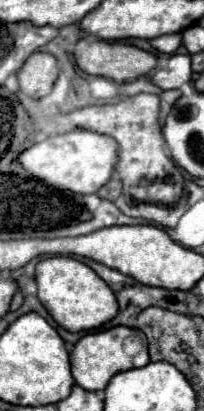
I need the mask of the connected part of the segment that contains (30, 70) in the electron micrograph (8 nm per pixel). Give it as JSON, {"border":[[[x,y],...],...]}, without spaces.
{"border":[[[47,52],[31,54],[25,60],[25,64],[21,66],[21,70],[17,72],[19,88],[29,98],[47,96],[57,80],[57,76],[59,76],[57,60],[55,60],[55,56],[51,56]]]}

